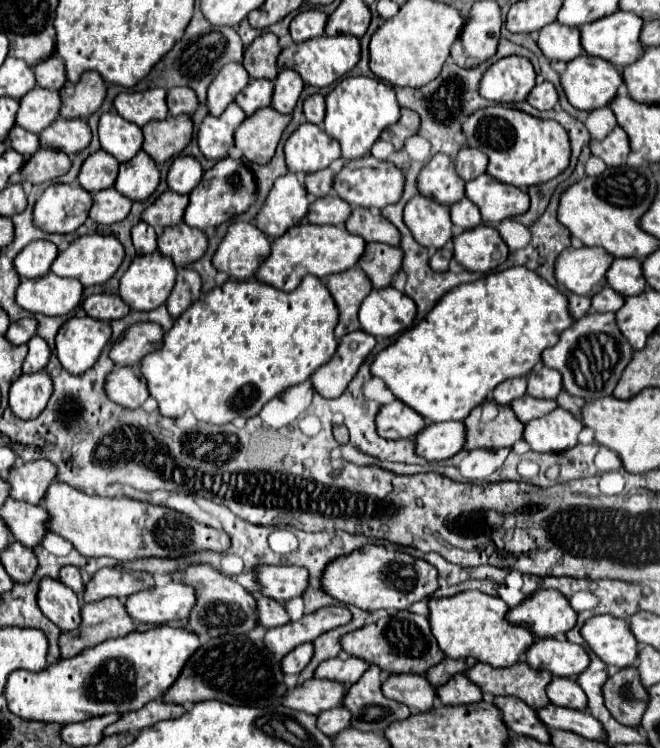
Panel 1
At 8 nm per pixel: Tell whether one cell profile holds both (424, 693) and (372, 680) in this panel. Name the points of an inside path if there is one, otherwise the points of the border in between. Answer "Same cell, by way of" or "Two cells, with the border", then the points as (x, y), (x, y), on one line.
Two cells, with the border (385, 676), (381, 687), (384, 696), (405, 704), (413, 713)

